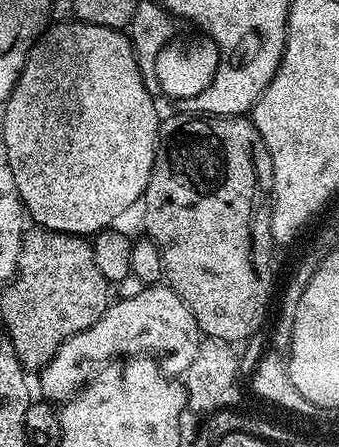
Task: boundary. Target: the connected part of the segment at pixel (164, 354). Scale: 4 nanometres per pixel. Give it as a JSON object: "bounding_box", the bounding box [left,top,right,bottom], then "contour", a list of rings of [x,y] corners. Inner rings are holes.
{"bounding_box":[40,284,200,404],"contour":[[[169,284],[146,286],[144,292],[139,292],[136,296],[111,301],[109,308],[100,316],[100,320],[96,320],[96,324],[92,324],[92,328],[64,340],[64,344],[60,344],[56,356],[52,356],[52,360],[40,371],[40,377],[42,377],[41,397],[51,404],[65,403],[73,398],[87,382],[91,381],[103,367],[113,363],[110,361],[117,354],[122,354],[121,356],[153,356],[167,376],[185,375],[192,360],[196,360],[199,341],[200,331],[188,304],[184,304],[184,300],[180,300],[180,296],[176,296],[176,292],[171,286]]]}

